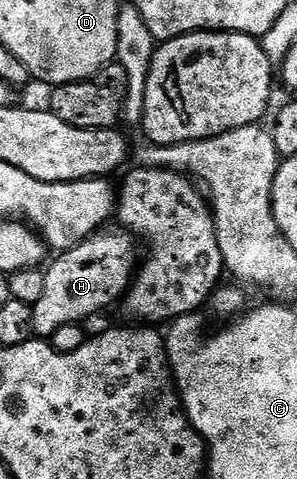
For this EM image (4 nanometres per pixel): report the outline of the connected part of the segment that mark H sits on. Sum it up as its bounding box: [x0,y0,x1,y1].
[31,231,138,339]

